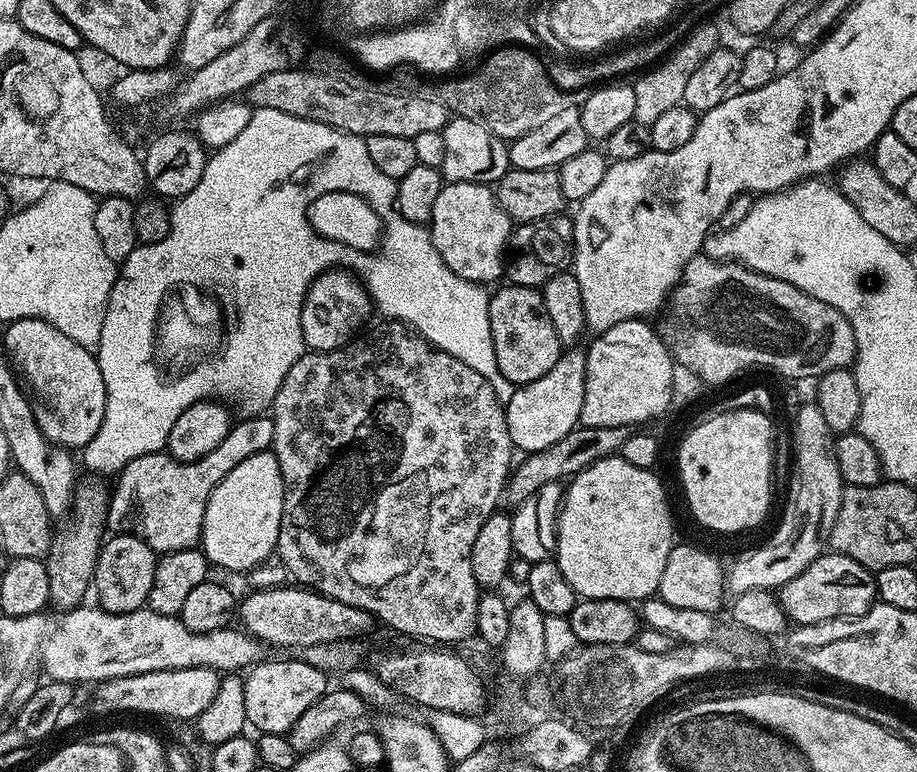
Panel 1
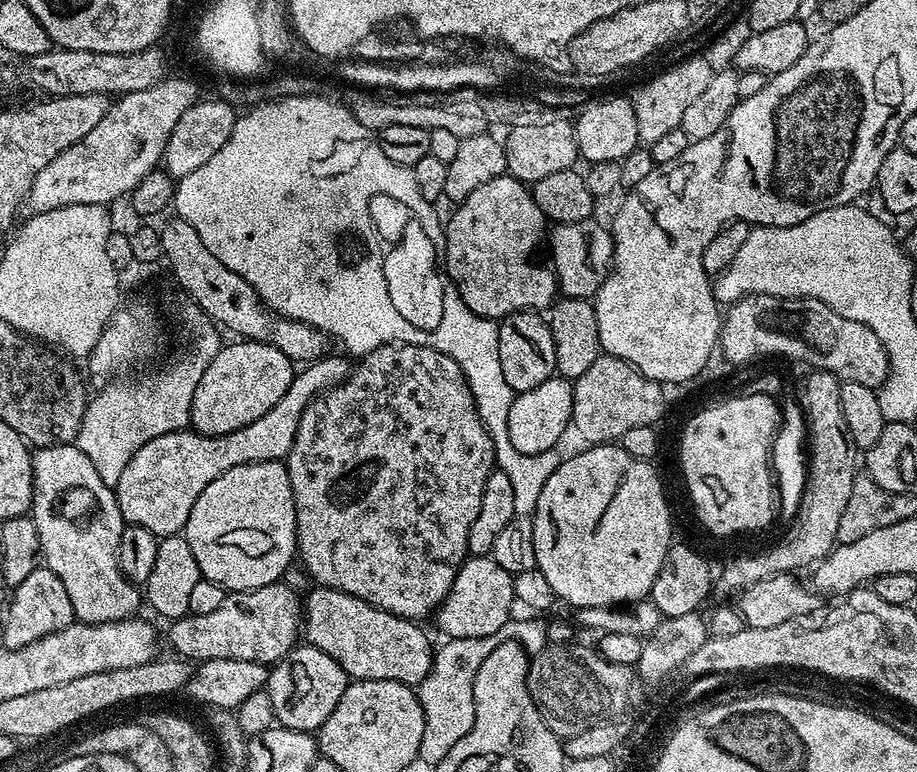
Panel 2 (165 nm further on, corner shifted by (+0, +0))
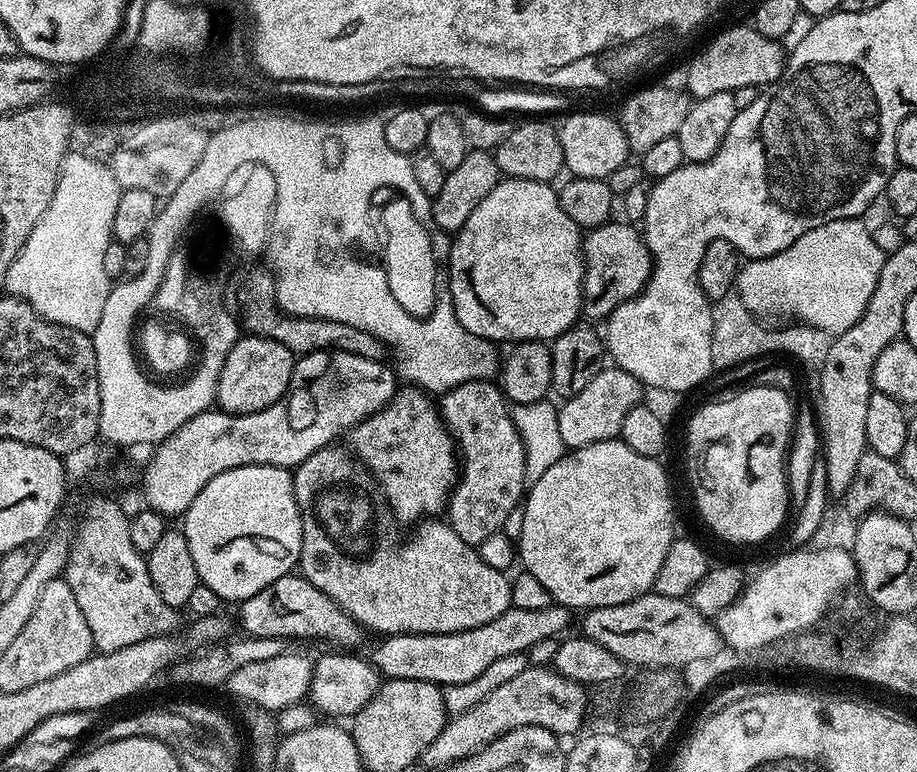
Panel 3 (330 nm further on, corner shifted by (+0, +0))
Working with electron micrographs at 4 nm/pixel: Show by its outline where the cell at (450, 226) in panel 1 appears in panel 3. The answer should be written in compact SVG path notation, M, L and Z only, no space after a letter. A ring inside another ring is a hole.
M501 178L466 218L466 226L451 237L447 249L448 289L454 314L464 330L484 340L551 342L582 316L584 302L584 242L582 229L562 210L560 193L543 180Z

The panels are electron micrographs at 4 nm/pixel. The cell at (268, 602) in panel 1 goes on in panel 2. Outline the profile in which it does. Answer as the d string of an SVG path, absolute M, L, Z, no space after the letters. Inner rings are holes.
M284 582L258 586L245 592L228 592L222 606L218 606L210 614L191 614L180 620L171 621L168 627L168 640L177 657L189 662L203 662L218 658L238 658L242 662L258 662L271 666L280 660L293 648L297 647L298 637L302 632L302 600L296 597L292 588L287 588Z

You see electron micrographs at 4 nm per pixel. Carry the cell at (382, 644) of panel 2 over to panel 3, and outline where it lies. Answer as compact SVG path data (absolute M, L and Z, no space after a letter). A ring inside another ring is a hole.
M289 574L278 578L278 582L270 582L266 590L258 590L258 594L239 601L238 608L243 631L258 638L278 638L285 642L290 639L325 640L328 644L337 644L340 647L337 649L352 650L362 635L355 620L299 574Z

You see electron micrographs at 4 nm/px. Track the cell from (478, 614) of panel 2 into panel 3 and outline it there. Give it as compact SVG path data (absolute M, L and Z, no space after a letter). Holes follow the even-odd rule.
M329 446L310 454L310 458L296 465L292 472L292 489L302 526L299 575L329 596L361 629L368 631L369 628L384 636L397 636L403 632L450 634L474 630L474 626L486 626L486 622L494 622L498 614L513 607L509 577L494 570L494 566L486 566L479 551L473 545L462 542L462 538L454 534L451 524L443 519L421 519L413 527L417 528L413 530L412 537L400 545L392 529L393 517L382 503L372 473L357 461L347 447L336 447ZM376 540L381 540L381 544L372 552Z

